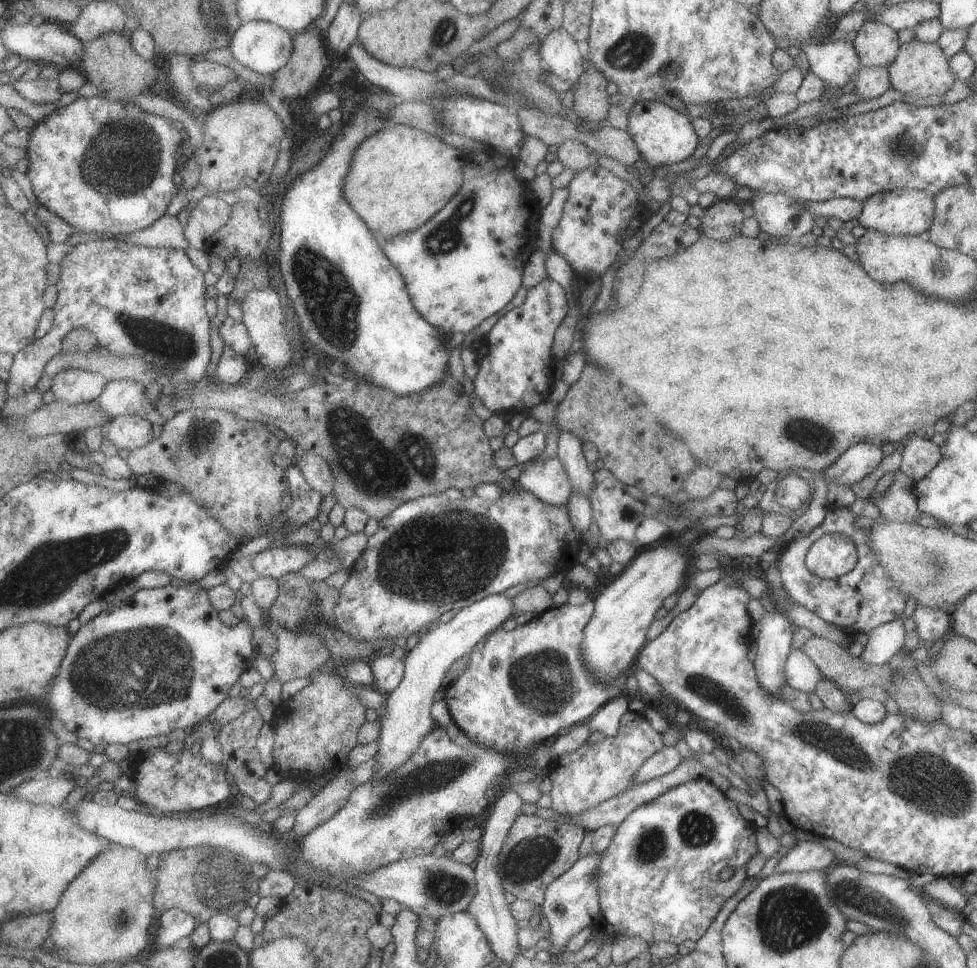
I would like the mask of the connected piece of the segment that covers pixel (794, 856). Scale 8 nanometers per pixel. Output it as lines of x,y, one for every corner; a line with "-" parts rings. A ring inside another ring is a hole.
818,840
798,842
775,867
775,873
800,873
828,869
835,860
832,850
828,850

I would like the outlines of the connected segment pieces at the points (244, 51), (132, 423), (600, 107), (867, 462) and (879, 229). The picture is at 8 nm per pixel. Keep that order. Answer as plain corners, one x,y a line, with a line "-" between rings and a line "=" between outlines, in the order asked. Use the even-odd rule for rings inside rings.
269,21
244,23
231,45
240,63
264,75
282,71
295,54
294,34
=
120,416
107,427
107,438
118,448
136,451
155,442
154,424
142,416
=
586,62
584,75
572,87
575,93
574,109
585,123
604,122
607,119
610,104
606,88
604,74
590,62
=
868,442
848,448
838,461
822,472
824,484
853,486
874,472
882,462
884,454
878,445
=
897,189
888,193
877,193
862,202
859,222
867,230
886,235
918,235
924,237
933,224
933,196
917,189

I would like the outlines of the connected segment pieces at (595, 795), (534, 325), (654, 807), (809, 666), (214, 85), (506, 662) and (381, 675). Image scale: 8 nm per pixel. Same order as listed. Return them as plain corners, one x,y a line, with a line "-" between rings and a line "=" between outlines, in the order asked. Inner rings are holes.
627,711
620,720
616,736
608,737
592,731
580,750
566,754
550,765
552,808
562,815
578,815
622,795
634,786
631,782
643,765
664,747
660,732
649,724
644,715
=
549,278
530,289
526,302
502,316
491,330
488,335
491,360
482,362
482,372
476,378
478,396
490,411
530,416
549,405
559,366
552,352
553,340
571,310
570,298
565,295
565,287
=
707,778
693,779
684,782
668,790
665,794
658,796
655,800
642,804
635,810
632,810
628,817
617,826
617,832
612,843
604,852
600,854
599,870
596,876
597,890
599,893
599,906
601,909
601,918
614,926
616,935
642,938
648,945
658,942
673,943
676,946
684,942
693,941
696,943
709,930
712,922
715,922
716,916
720,913
722,906
732,897
747,880
745,865
758,852
757,841
755,838
757,827
753,822
747,822
739,812
739,806
736,806
730,798
727,798
725,792
716,787
-
725,868
734,868
736,872
729,880
722,880
720,872
=
791,648
784,668
785,682
792,689
808,695
825,680
816,664
798,648
=
212,60
195,61
194,78
198,82
199,87
220,90
230,82
241,81
239,76
231,67
222,63
216,63
=
595,600
582,606
567,603
536,616
524,626
508,632
500,628
480,642
472,652
466,672
448,688
446,700
456,725
472,742
484,744
504,753
528,754
540,743
555,741
561,734
588,722
595,713
613,700
612,683
604,685
585,664
584,630
594,614
=
381,656
374,661
375,687
390,696
403,683
407,674
406,660
396,656

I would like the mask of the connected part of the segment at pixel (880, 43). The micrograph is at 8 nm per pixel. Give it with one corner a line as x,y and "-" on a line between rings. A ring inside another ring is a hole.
866,21
853,41
863,67
888,67
898,55
898,32
889,25

